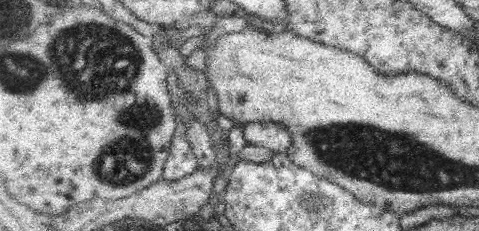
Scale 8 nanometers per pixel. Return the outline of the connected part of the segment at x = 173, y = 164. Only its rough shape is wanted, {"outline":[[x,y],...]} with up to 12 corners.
{"outline":[[177,121],[162,178],[175,181],[198,171],[198,157]]}

